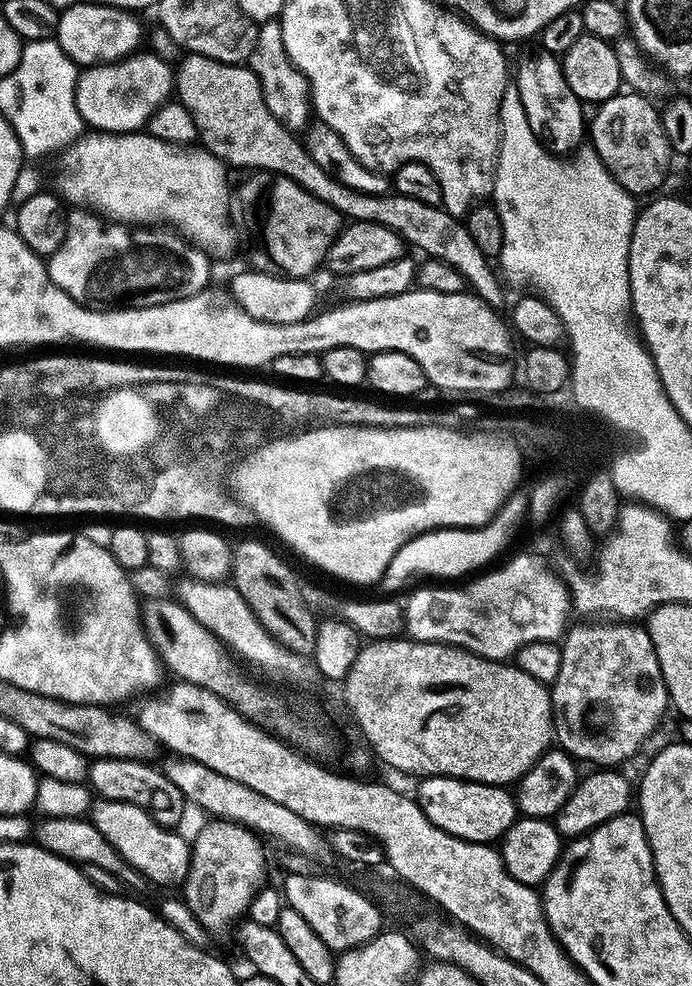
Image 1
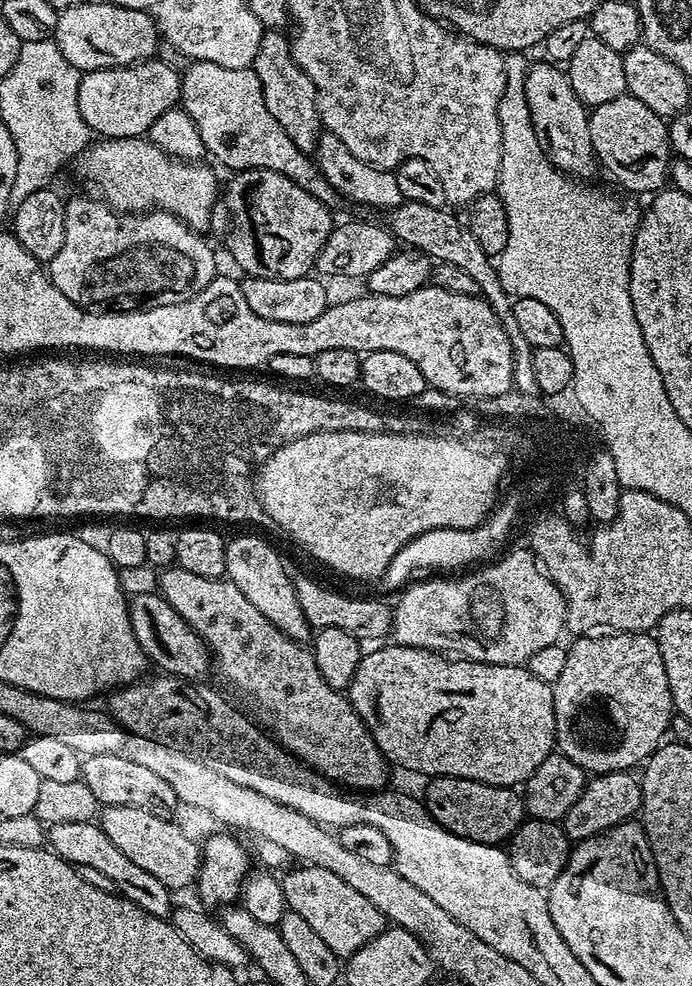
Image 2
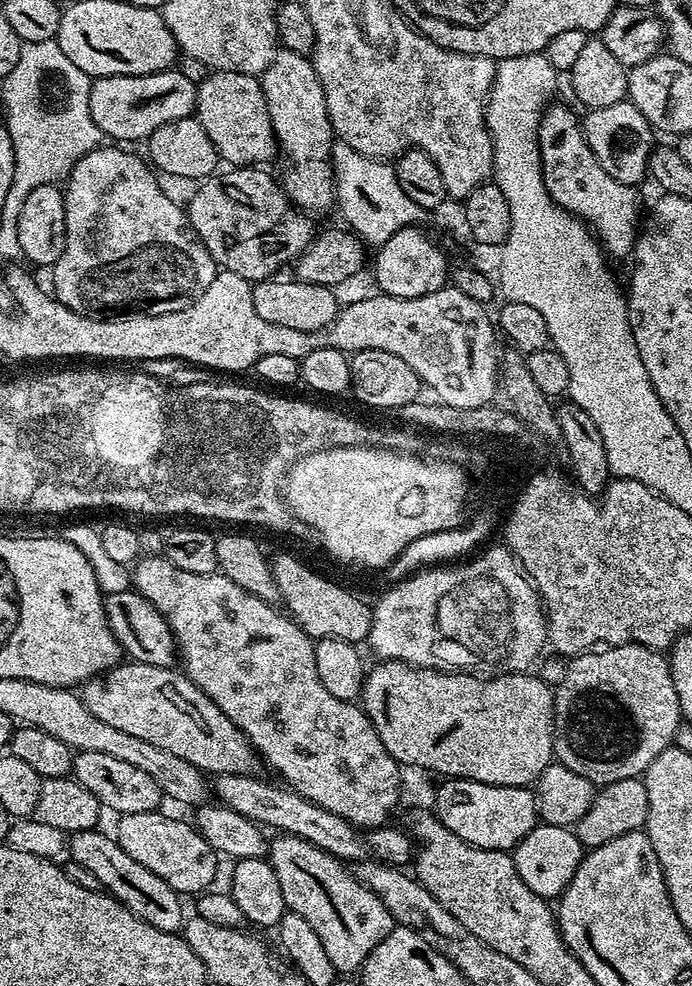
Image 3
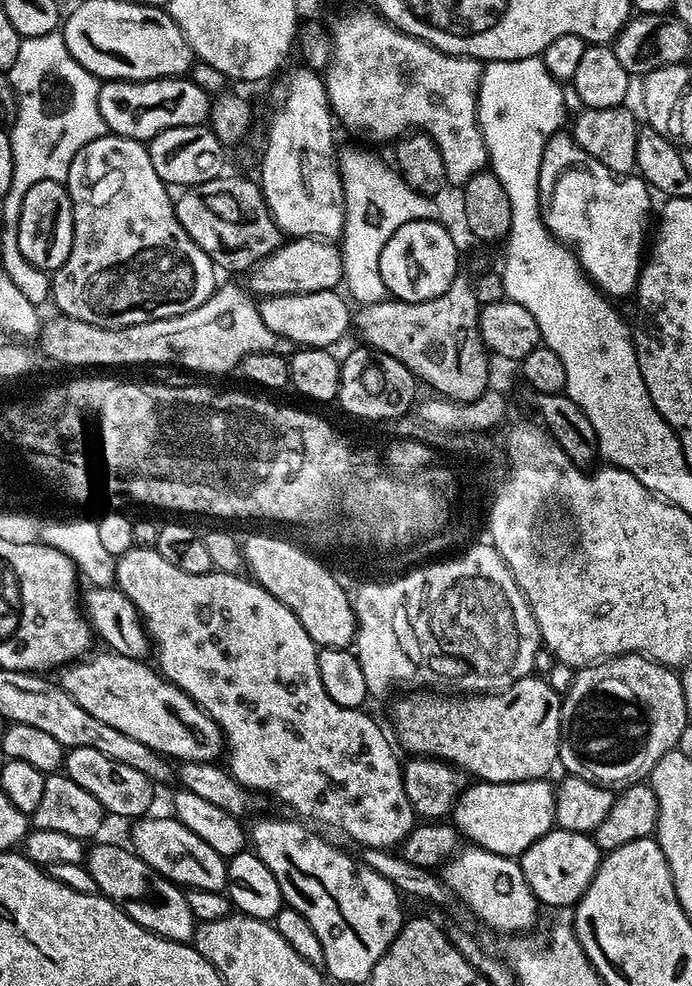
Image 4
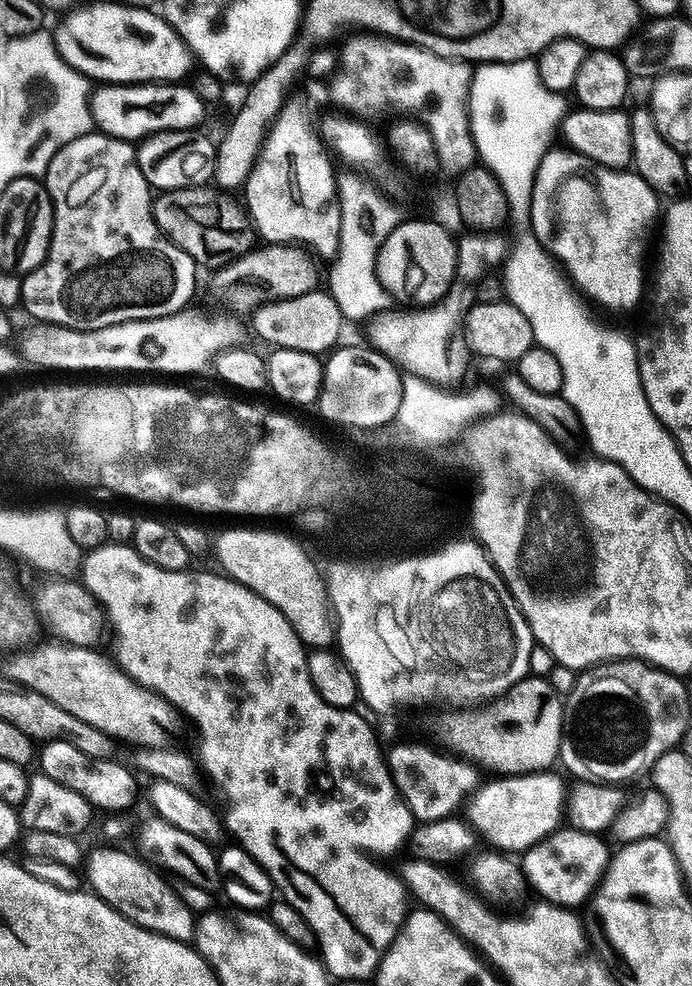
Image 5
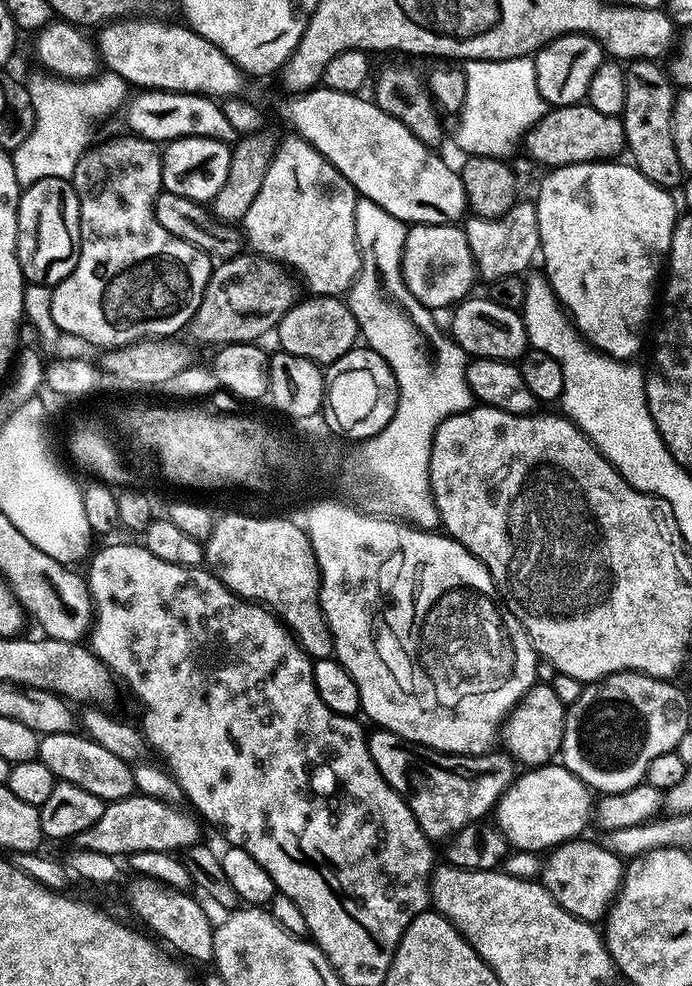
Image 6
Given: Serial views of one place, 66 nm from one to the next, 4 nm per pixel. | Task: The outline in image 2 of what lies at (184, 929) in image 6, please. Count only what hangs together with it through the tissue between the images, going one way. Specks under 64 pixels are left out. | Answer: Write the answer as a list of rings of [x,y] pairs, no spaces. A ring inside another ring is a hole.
[[[87,820],[86,822],[58,822],[49,824],[46,828],[46,844],[57,856],[61,856],[67,864],[75,866],[77,869],[82,866],[90,866],[106,874],[114,882],[117,893],[132,904],[137,904],[141,910],[148,913],[149,916],[167,917],[174,907],[172,901],[173,893],[154,874],[146,874],[142,866],[135,862],[130,862],[110,838],[102,831],[99,823]]]

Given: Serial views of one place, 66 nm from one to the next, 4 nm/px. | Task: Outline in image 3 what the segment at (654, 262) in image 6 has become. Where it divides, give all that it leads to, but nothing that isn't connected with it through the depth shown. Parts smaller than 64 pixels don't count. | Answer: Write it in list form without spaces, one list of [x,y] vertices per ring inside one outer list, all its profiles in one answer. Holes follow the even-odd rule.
[[[549,103],[545,107],[540,118],[536,141],[540,147],[540,169],[544,171],[544,185],[552,201],[565,212],[584,221],[596,239],[600,241],[605,253],[612,255],[613,252],[616,256],[627,257],[631,253],[638,235],[636,215],[640,212],[640,204],[636,201],[637,189],[631,184],[623,184],[610,178],[610,174],[606,174],[606,170],[602,170],[602,166],[594,158],[594,154],[586,142],[578,116],[560,104]]]

